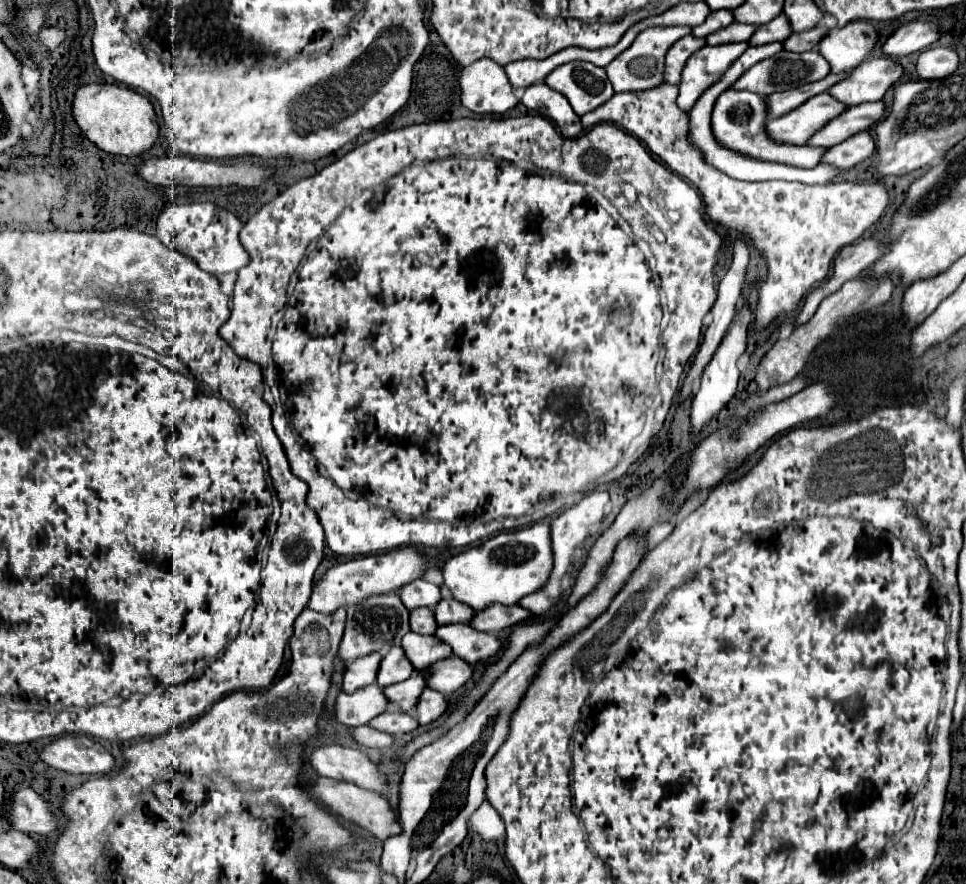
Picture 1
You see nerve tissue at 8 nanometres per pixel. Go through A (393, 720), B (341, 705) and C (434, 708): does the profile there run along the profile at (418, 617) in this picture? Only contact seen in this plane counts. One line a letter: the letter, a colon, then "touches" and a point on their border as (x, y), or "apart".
A: apart
B: apart
C: apart

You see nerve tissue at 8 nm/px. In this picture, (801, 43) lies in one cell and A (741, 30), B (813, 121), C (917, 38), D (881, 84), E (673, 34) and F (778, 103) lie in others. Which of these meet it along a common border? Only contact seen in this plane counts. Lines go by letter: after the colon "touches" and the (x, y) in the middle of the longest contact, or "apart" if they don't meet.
A: apart
B: apart
C: apart
D: apart
E: apart
F: apart

